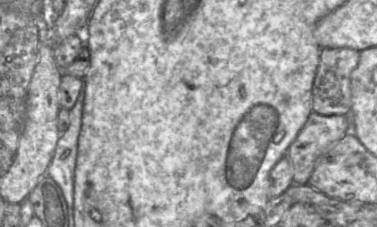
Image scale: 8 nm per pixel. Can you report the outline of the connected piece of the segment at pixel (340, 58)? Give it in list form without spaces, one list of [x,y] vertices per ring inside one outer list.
[[[351,48],[321,49],[312,89],[312,111],[324,116],[348,115],[351,109],[351,73],[360,52]]]

